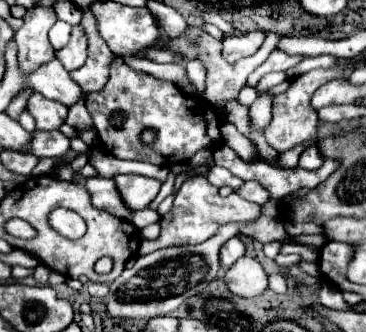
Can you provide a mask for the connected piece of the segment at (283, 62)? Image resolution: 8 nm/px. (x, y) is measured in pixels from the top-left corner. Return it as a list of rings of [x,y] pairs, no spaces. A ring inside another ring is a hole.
[[[273,50],[271,56],[269,56],[269,58],[267,58],[255,72],[249,74],[247,86],[257,88],[259,80],[261,80],[265,74],[269,74],[269,72],[279,72],[279,70],[289,70],[291,66],[295,66],[295,64],[301,62],[301,60],[303,60],[301,56],[289,56],[289,54],[281,52],[281,50]]]

